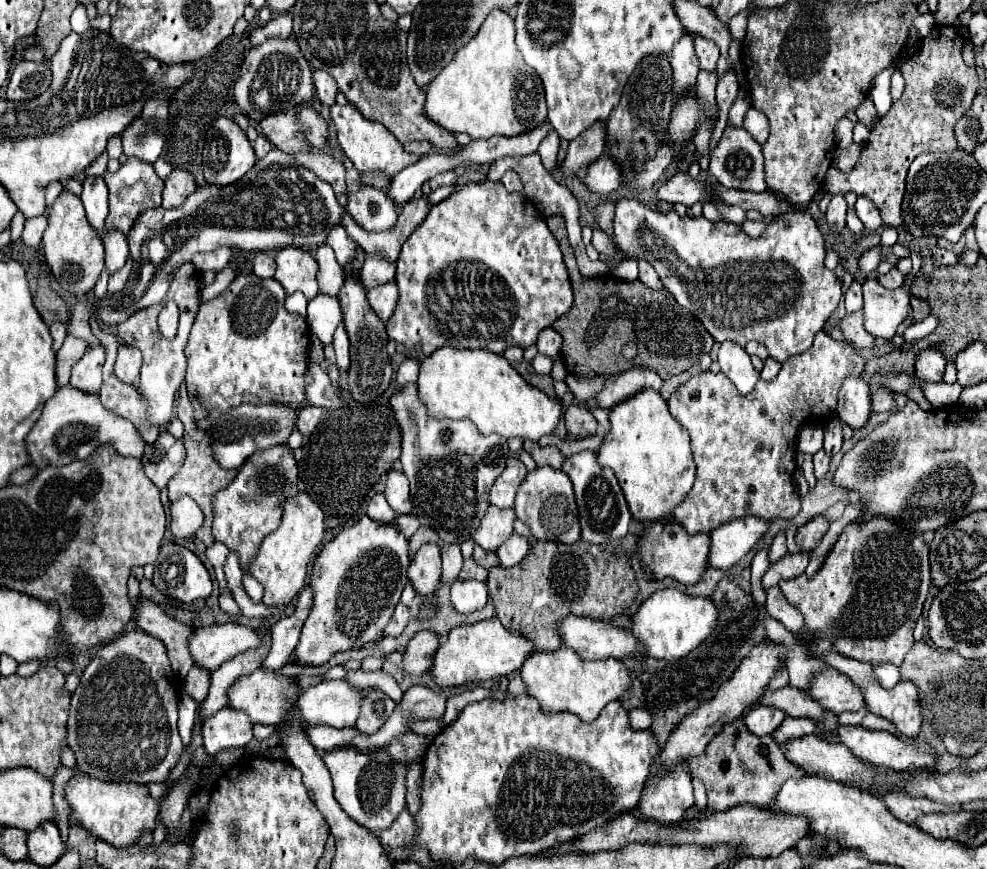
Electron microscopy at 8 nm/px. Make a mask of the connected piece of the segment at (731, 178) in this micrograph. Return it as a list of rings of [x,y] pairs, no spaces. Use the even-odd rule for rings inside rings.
[[[726,126],[716,150],[710,156],[710,174],[724,188],[738,188],[738,190],[750,190],[750,192],[766,192],[768,190],[766,180],[764,180],[762,146],[744,128]]]

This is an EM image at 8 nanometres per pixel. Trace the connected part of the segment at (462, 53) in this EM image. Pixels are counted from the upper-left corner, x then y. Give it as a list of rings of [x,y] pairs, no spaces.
[[[494,10],[478,34],[456,52],[454,60],[430,82],[426,90],[426,116],[448,132],[466,132],[472,140],[492,136],[518,136],[546,122],[542,80],[526,66],[516,46],[514,18]]]

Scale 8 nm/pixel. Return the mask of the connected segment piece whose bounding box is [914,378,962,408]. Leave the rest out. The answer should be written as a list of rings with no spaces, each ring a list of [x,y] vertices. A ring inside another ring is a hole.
[[[914,378],[914,382],[926,392],[928,402],[934,408],[944,408],[944,406],[952,406],[958,402],[962,386],[958,382],[954,384],[946,384],[946,382],[920,382],[918,378]]]

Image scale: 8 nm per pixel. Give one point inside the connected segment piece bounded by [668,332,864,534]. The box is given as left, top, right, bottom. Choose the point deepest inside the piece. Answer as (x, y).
(744, 446)

